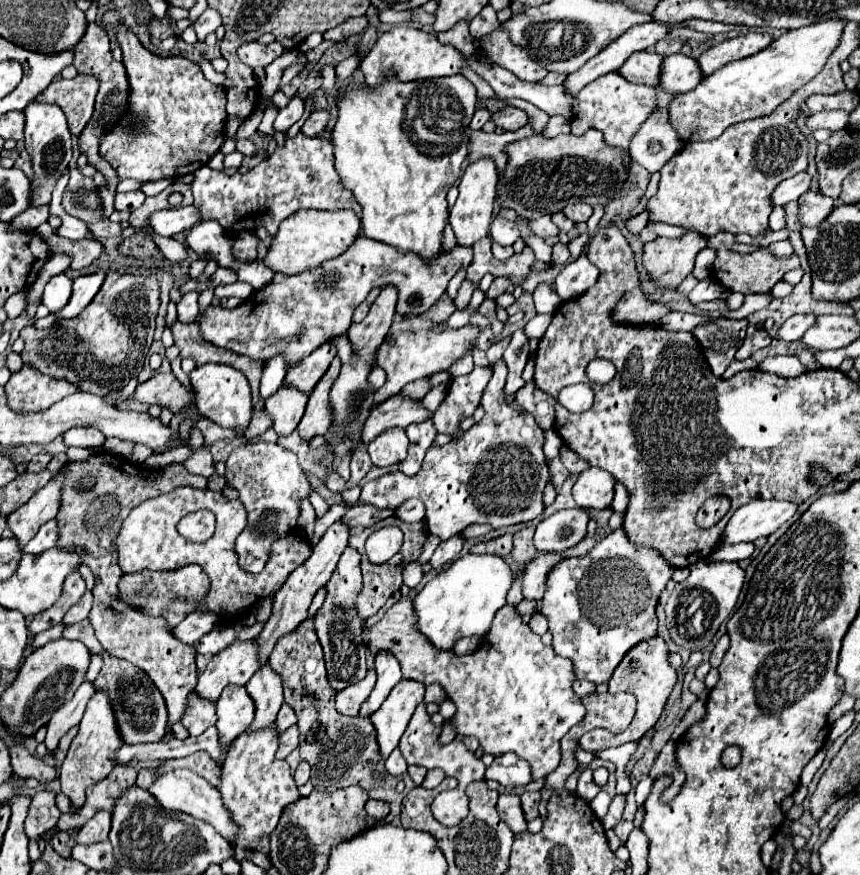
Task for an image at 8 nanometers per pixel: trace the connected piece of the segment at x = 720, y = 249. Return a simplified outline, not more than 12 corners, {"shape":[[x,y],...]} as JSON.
{"shape":[[732,234],[708,238],[714,276],[728,292],[770,294],[796,254],[730,250]]}

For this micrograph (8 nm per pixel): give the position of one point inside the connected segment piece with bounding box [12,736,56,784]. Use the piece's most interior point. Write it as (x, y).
(24, 765)

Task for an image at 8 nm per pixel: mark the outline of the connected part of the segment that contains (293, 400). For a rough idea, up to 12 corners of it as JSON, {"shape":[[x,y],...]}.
{"shape":[[280,386],[264,400],[278,436],[296,430],[308,394]]}

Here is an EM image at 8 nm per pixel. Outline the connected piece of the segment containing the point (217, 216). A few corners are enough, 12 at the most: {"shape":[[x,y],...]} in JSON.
{"shape":[[298,132],[248,174],[202,166],[200,220],[270,236],[302,208],[354,210],[331,140]]}

